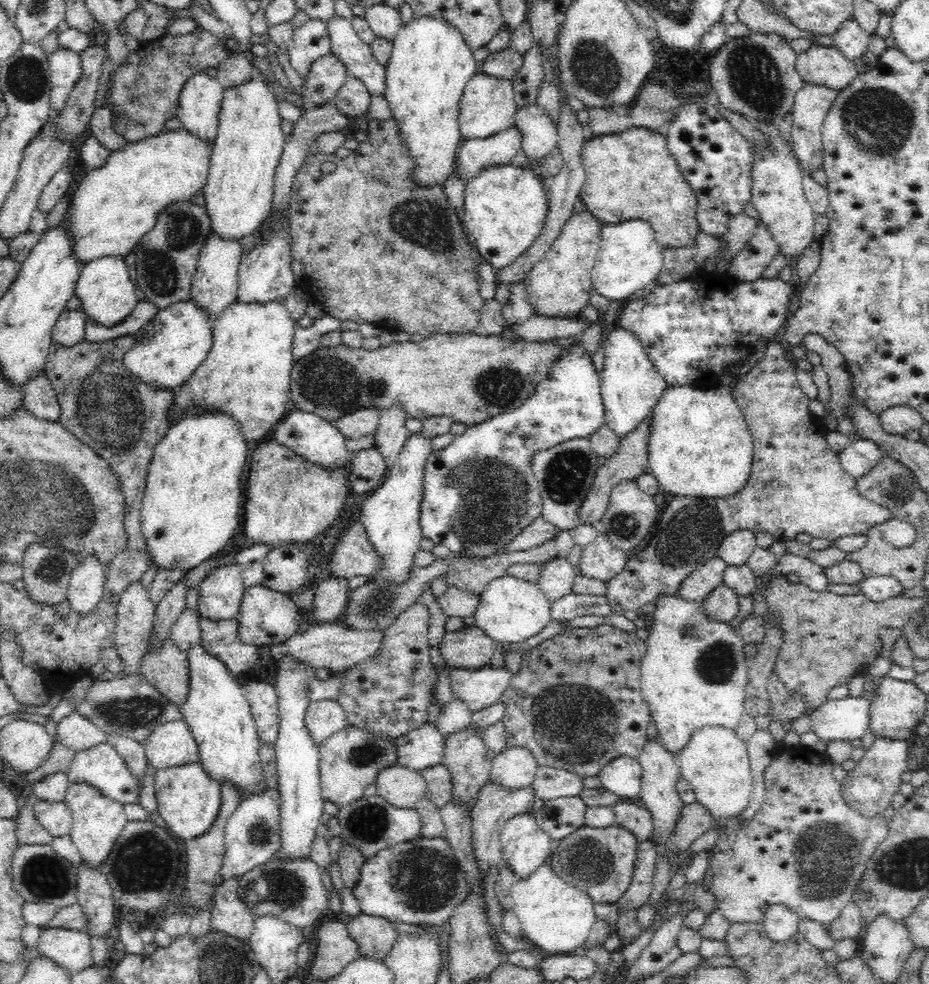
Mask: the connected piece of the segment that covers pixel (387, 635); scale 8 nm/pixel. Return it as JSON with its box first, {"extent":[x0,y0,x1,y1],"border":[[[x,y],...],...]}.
{"extent":[336,604,437,738],"border":[[[412,604],[388,630],[384,630],[382,650],[374,660],[340,671],[344,686],[336,699],[346,711],[348,724],[399,738],[426,722],[429,694],[435,692],[437,682],[435,666],[429,655],[428,630],[430,610],[424,604]]]}

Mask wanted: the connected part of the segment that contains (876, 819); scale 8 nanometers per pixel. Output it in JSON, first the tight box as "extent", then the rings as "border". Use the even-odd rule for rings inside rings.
{"extent":[710,746,889,925],"border":[[[804,746],[796,748],[784,748],[780,756],[773,756],[766,768],[763,768],[763,785],[765,788],[765,800],[762,807],[757,811],[757,814],[747,824],[738,824],[725,826],[724,830],[718,834],[718,840],[712,847],[710,865],[714,872],[714,881],[710,889],[714,893],[714,901],[720,912],[730,920],[736,923],[757,923],[763,920],[764,914],[770,906],[776,903],[782,903],[794,912],[800,915],[802,919],[812,919],[820,922],[823,925],[830,925],[833,920],[836,920],[843,908],[849,902],[852,902],[852,896],[856,892],[859,883],[862,881],[865,874],[867,863],[871,860],[872,854],[887,840],[889,836],[888,817],[881,815],[868,818],[854,811],[845,802],[842,796],[842,785],[832,773],[834,764],[831,763],[825,753],[818,753],[814,750],[809,750]]]}

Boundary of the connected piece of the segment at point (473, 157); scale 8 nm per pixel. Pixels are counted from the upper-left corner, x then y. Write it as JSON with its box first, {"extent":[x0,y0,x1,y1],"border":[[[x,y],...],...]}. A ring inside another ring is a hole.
{"extent":[458,126,522,181],"border":[[[516,126],[502,130],[488,138],[463,140],[458,157],[458,173],[469,181],[479,170],[487,166],[508,164],[520,152],[522,130]]]}

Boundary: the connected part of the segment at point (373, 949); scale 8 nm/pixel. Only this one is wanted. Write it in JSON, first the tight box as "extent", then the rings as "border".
{"extent":[346,913,400,959],"border":[[[360,913],[353,916],[346,927],[350,937],[358,944],[361,955],[374,959],[384,959],[391,954],[400,936],[394,924],[387,918]]]}

